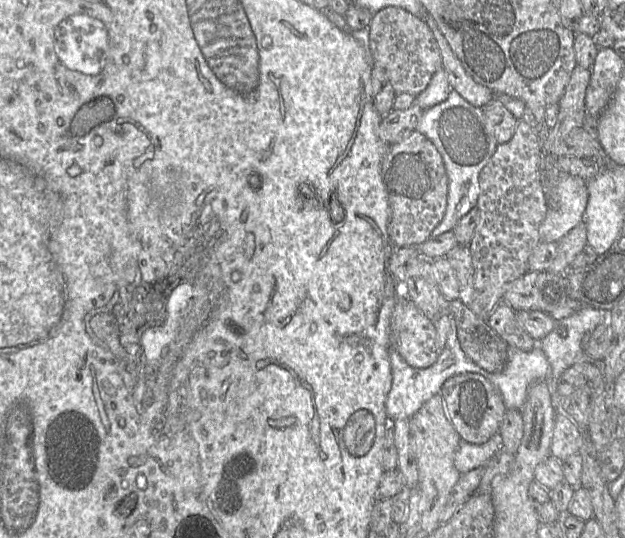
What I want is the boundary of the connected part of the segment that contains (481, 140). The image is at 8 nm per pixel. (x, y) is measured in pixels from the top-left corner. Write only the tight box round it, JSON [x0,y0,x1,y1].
[416,89,498,237]

